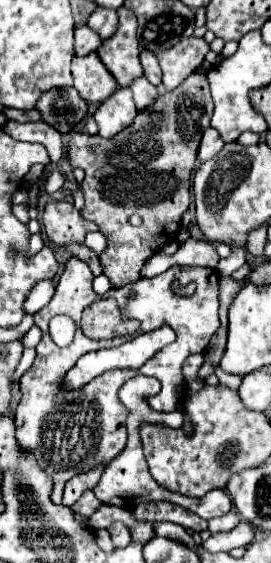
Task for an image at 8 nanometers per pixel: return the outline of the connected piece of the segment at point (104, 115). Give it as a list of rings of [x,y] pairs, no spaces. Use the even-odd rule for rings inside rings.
[[[119,88],[113,96],[109,96],[103,104],[99,104],[95,112],[95,122],[99,126],[99,136],[113,138],[121,130],[133,124],[137,116],[137,108],[129,88]]]

